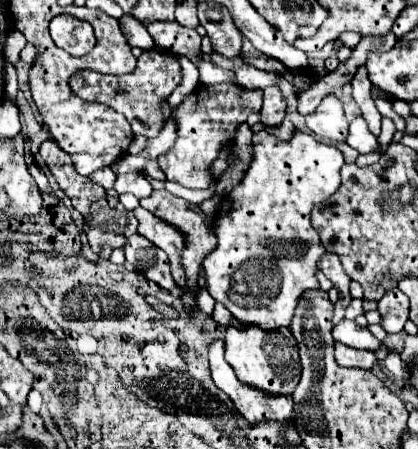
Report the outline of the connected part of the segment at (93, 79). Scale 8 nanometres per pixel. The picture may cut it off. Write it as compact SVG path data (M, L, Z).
M156 49L146 51L144 55L138 57L138 67L130 75L100 75L94 71L78 71L74 77L70 77L70 87L72 91L86 99L86 101L96 101L104 103L118 113L122 113L128 123L132 125L134 135L144 135L144 137L156 137L162 129L162 111L160 111L160 99L168 97L176 83L180 83L180 67L174 57L166 57L158 53Z

